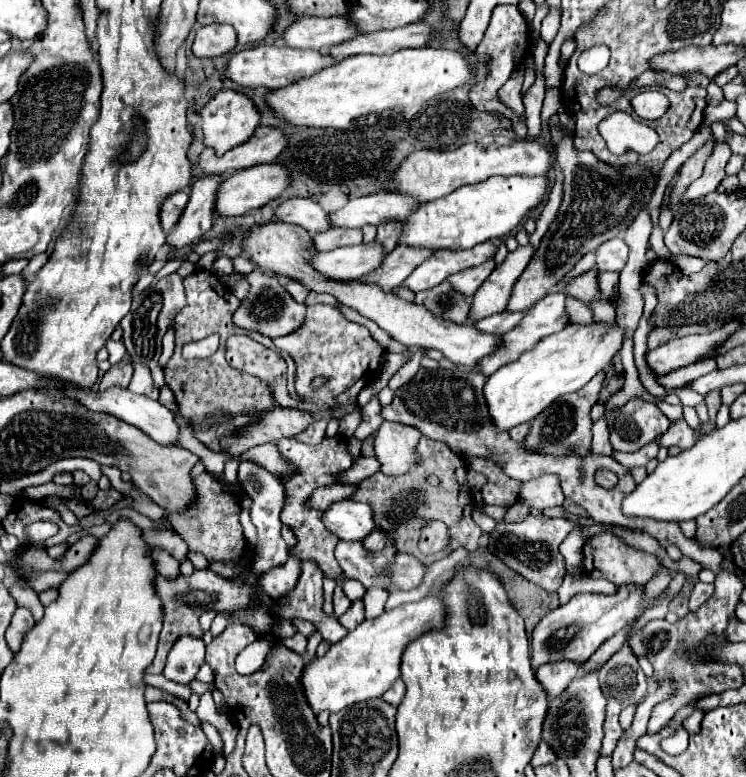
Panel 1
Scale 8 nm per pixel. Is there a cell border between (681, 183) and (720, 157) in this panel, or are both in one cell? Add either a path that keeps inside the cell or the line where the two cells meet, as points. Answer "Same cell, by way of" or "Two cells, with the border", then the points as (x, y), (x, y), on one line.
Two cells, with the border (679, 204), (683, 192), (703, 175), (705, 162), (712, 154), (716, 141)

